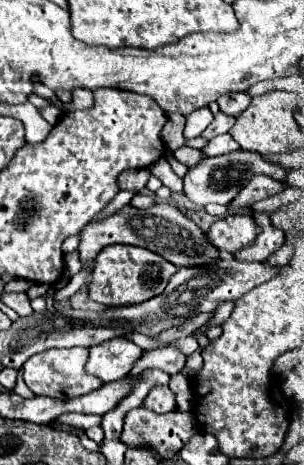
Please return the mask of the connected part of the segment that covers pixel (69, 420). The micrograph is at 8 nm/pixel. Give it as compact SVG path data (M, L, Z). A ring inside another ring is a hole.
M63 414L57 420L63 424L83 428L83 430L87 430L91 426L101 426L101 416L97 416L97 414Z

